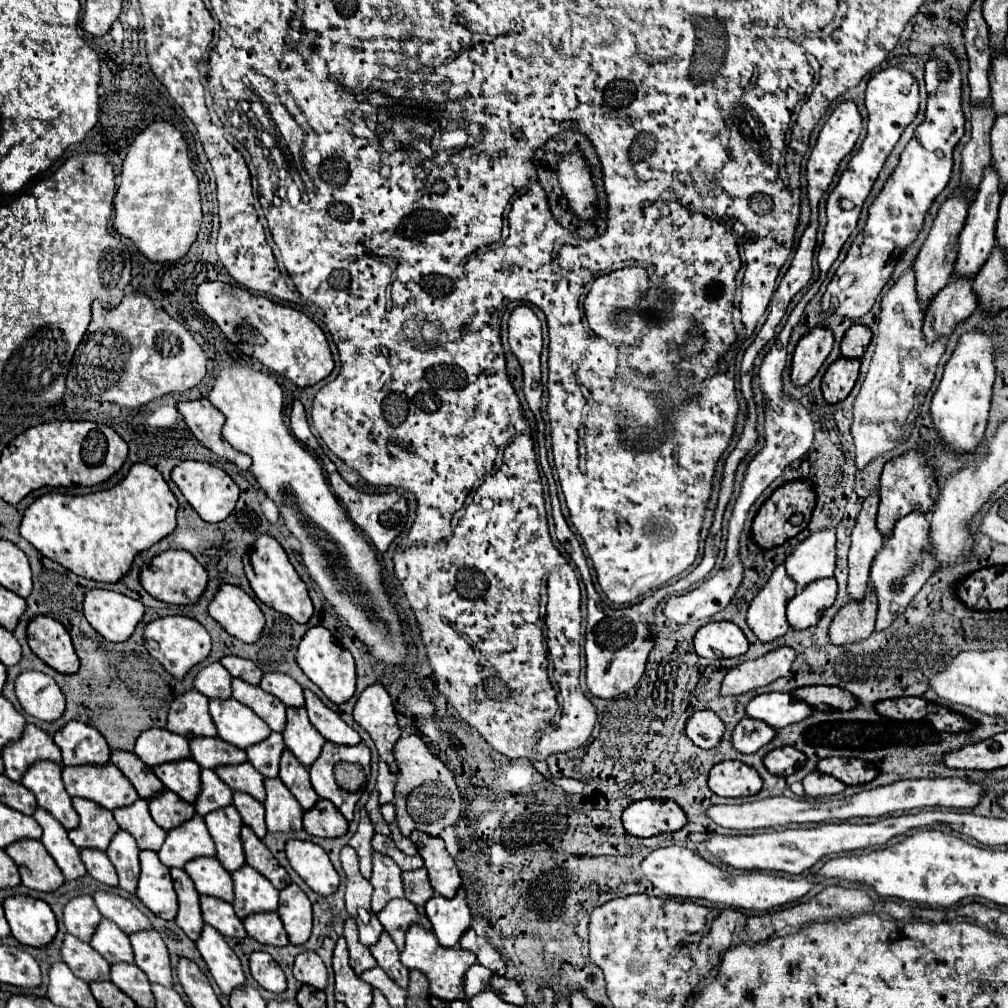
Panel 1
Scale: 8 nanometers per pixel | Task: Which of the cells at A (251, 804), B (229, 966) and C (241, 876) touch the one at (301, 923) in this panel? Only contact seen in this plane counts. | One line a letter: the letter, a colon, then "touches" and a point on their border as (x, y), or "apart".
A: apart
B: apart
C: touches (278, 900)

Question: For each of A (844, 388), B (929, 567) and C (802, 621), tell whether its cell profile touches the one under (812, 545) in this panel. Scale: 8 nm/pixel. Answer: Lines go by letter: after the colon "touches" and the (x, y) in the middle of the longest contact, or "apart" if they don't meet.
A: apart
B: apart
C: touches (814, 580)

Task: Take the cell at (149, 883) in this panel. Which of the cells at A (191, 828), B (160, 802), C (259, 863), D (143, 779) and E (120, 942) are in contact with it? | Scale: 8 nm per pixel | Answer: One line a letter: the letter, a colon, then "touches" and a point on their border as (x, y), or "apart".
A: touches (162, 861)
B: apart
C: apart
D: apart
E: apart

